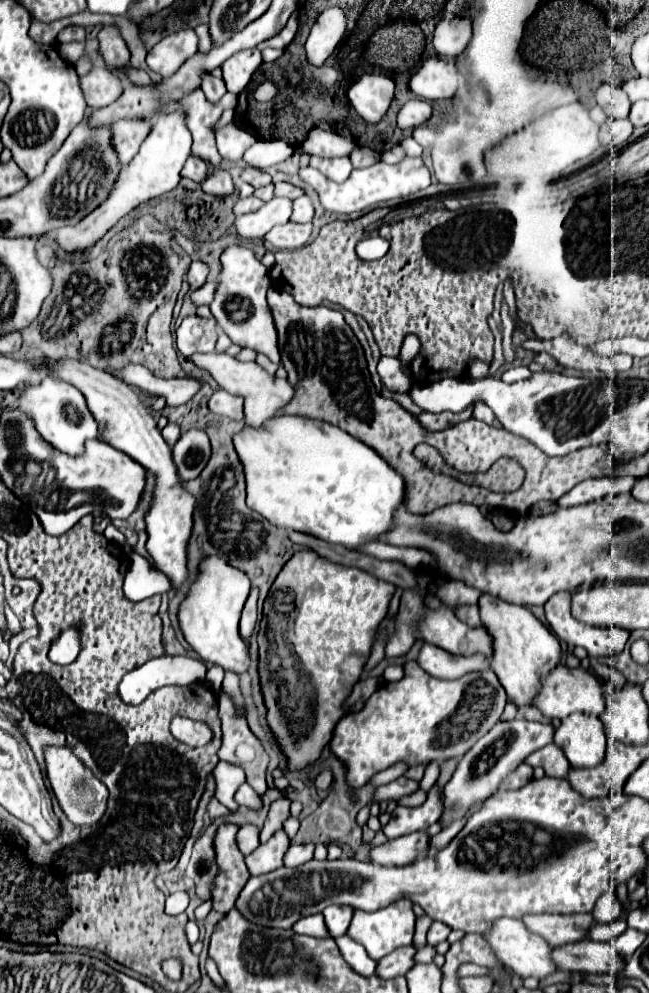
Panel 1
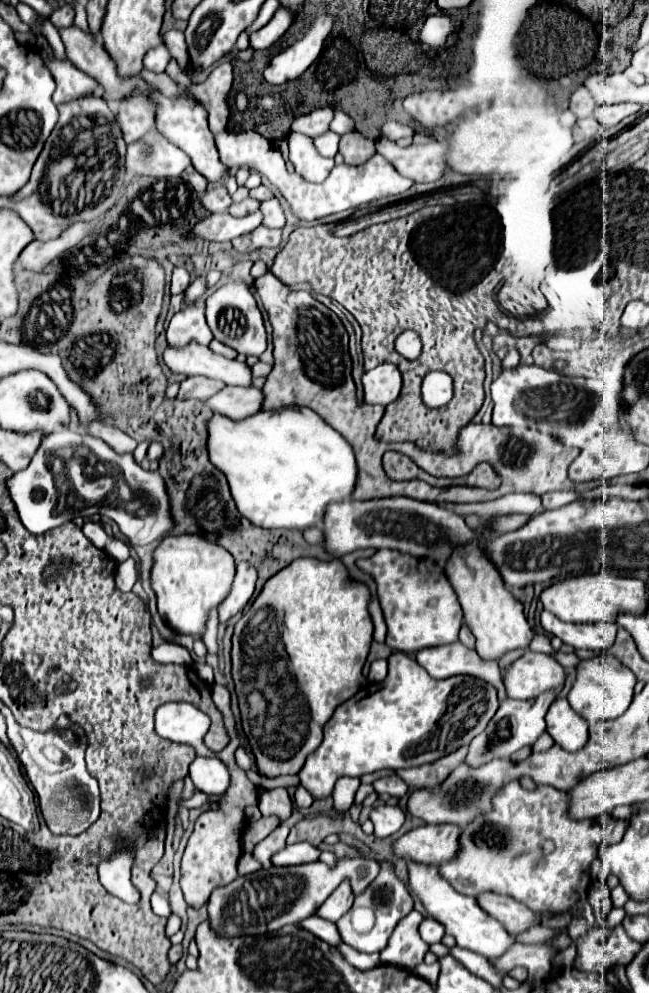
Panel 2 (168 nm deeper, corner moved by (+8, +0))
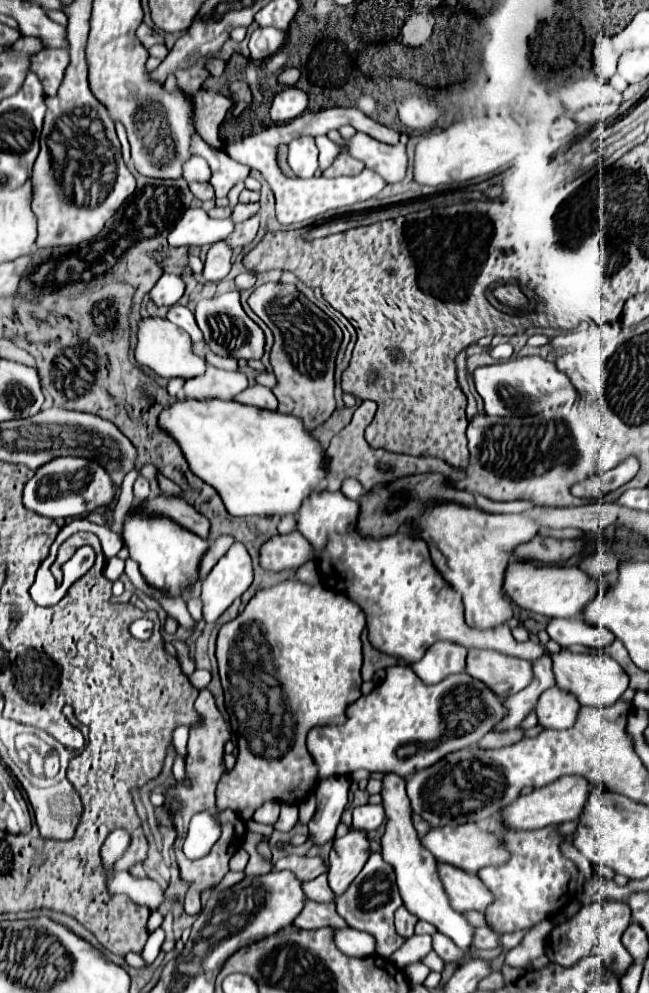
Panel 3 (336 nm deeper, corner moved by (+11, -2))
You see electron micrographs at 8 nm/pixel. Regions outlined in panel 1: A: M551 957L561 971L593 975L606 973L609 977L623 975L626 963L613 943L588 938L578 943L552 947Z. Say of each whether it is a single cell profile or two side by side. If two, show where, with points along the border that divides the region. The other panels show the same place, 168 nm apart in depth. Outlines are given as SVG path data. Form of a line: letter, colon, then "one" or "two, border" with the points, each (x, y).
A: one

